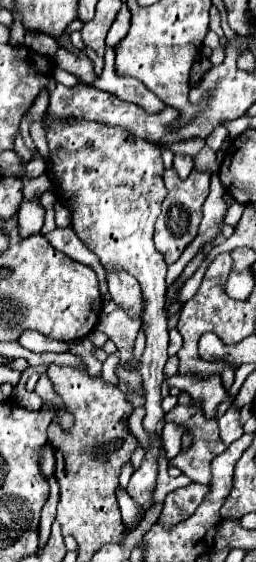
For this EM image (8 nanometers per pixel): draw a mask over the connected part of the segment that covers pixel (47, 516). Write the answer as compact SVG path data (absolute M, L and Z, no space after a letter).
M53 476L49 478L49 484L51 484L51 494L49 494L49 502L43 506L43 512L41 512L39 546L45 546L45 540L49 538L49 530L51 530L51 524L55 520L55 514L57 514L57 490L59 490L59 484L57 484L57 480Z

